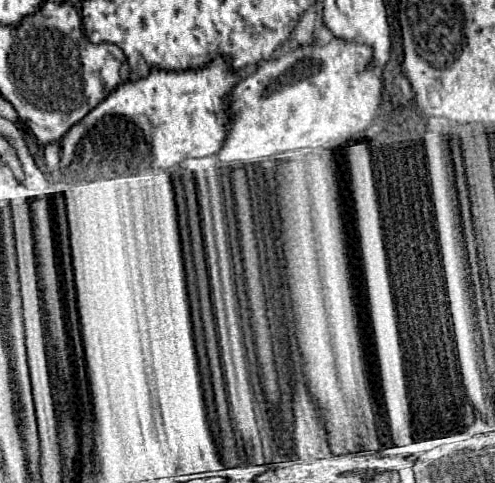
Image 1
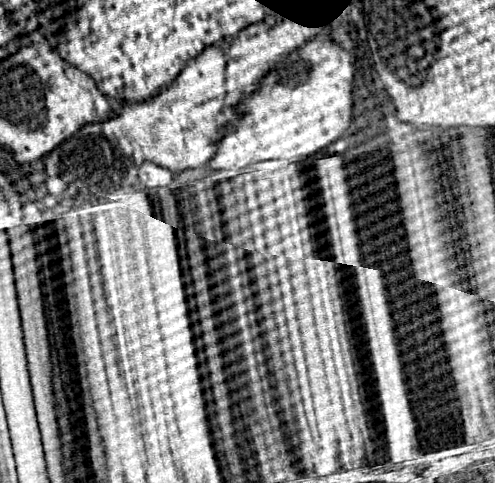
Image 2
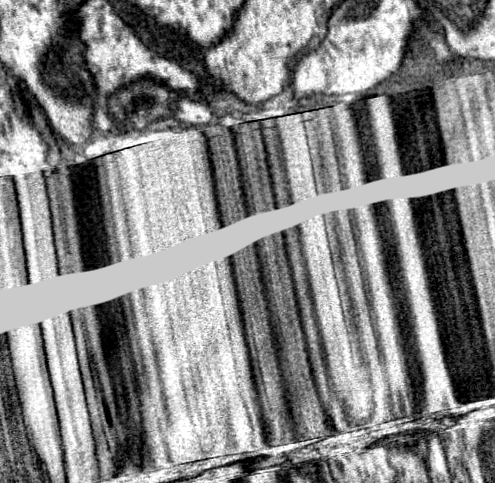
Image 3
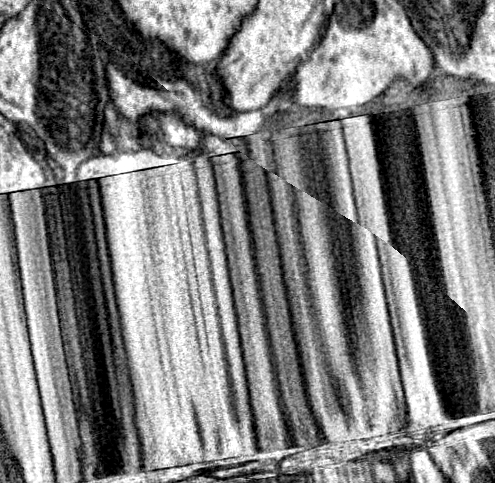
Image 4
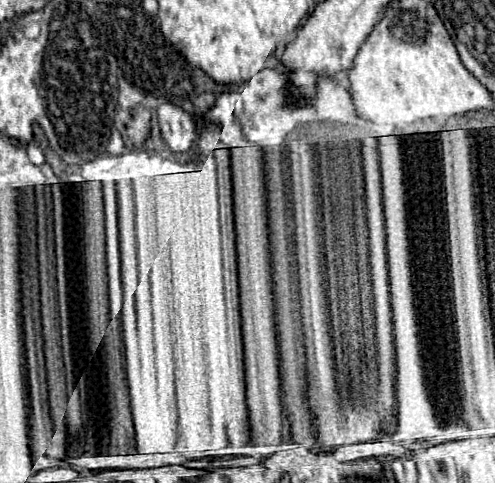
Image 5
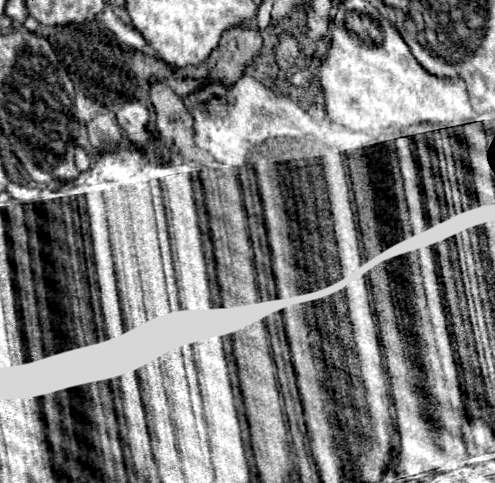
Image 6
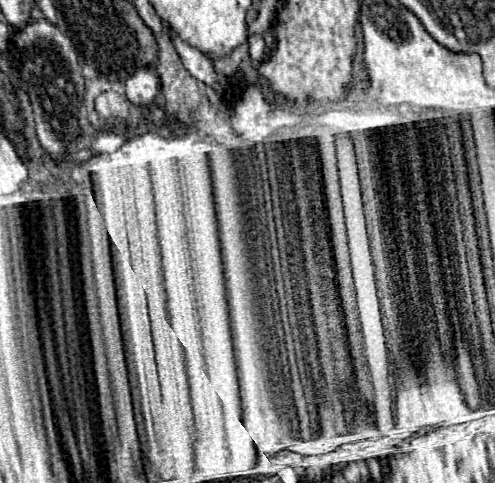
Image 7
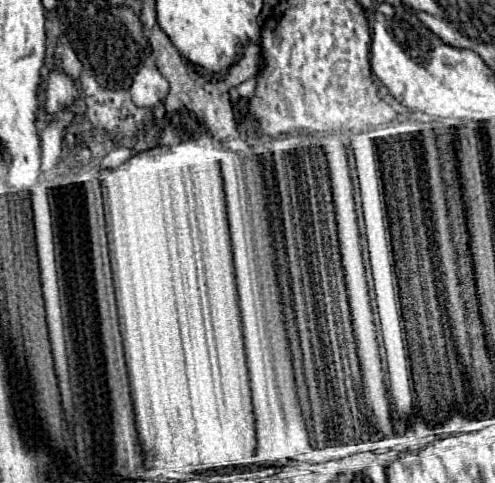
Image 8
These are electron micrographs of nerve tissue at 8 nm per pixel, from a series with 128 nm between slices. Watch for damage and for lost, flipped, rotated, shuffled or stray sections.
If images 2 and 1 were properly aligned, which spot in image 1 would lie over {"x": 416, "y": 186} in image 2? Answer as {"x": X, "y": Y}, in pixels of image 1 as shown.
{"x": 446, "y": 176}

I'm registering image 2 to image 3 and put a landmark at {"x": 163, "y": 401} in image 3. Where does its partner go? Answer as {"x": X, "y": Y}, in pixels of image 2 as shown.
{"x": 126, "y": 440}

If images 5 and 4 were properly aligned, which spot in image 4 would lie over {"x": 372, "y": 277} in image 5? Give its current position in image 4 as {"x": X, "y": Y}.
{"x": 372, "y": 270}

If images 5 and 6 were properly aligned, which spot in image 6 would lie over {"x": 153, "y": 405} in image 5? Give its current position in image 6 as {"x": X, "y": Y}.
{"x": 147, "y": 467}

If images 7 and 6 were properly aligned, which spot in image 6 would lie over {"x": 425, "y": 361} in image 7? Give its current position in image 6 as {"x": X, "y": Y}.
{"x": 429, "y": 402}

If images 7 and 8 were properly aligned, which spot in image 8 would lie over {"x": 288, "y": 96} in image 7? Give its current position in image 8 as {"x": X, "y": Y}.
{"x": 295, "y": 106}

